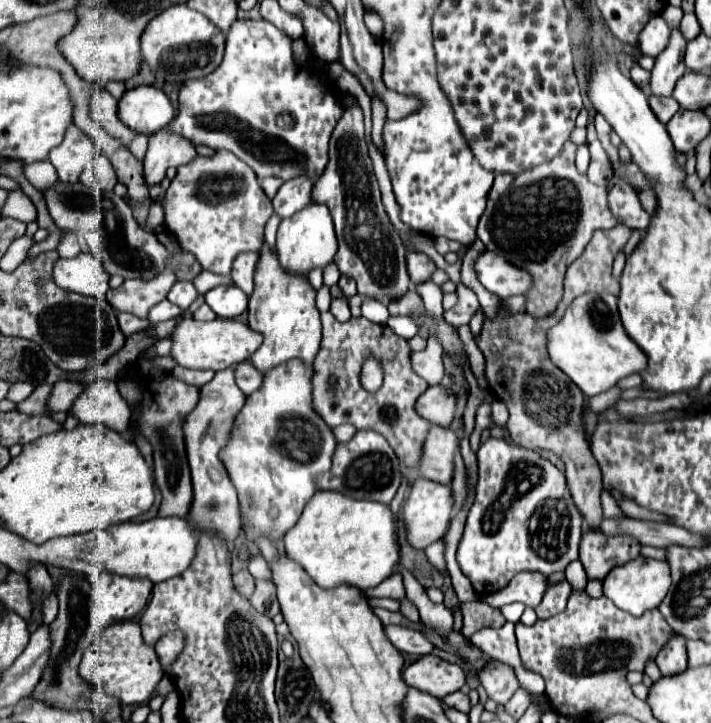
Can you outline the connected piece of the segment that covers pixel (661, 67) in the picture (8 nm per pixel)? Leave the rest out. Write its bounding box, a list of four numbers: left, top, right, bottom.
[649,30,687,98]

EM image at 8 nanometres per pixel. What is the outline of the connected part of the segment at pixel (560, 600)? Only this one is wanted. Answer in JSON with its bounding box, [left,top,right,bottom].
[535,580,571,618]

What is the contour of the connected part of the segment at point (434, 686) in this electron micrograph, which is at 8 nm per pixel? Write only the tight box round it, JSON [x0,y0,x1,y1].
[403,654,465,698]

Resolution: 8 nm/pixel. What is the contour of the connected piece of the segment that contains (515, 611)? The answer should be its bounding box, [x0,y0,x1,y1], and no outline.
[501,604,525,622]

